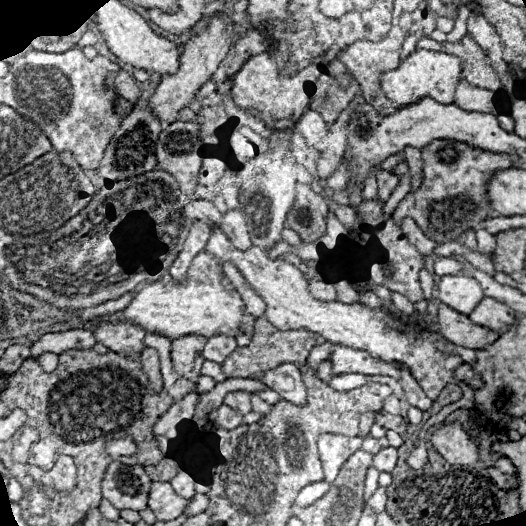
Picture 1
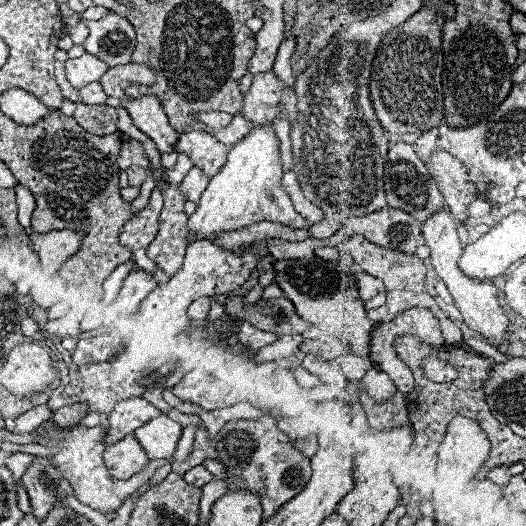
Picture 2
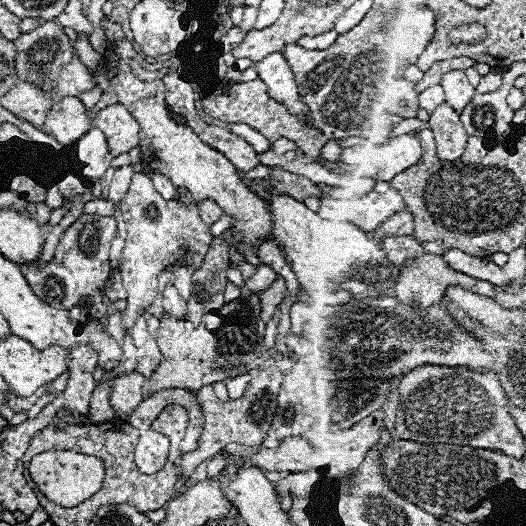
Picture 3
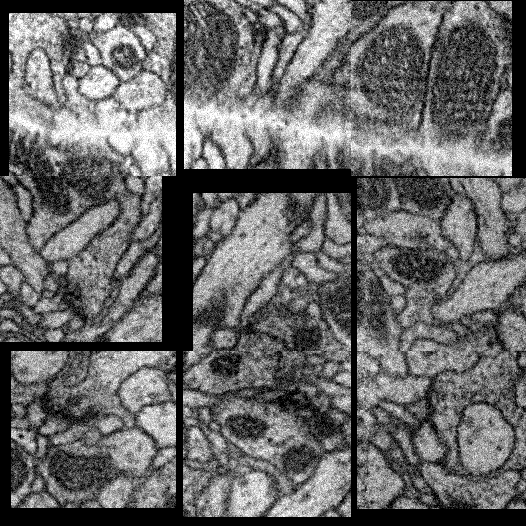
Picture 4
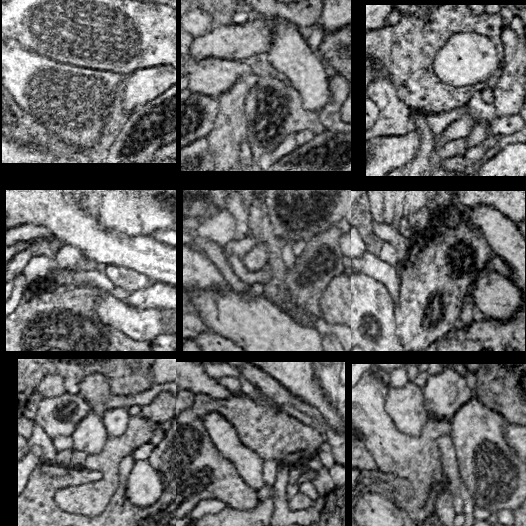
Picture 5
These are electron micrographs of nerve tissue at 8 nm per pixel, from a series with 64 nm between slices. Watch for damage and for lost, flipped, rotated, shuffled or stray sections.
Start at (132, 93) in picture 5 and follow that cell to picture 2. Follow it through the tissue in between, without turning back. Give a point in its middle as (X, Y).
(449, 174)

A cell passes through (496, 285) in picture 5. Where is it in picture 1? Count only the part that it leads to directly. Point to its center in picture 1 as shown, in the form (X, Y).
(512, 190)

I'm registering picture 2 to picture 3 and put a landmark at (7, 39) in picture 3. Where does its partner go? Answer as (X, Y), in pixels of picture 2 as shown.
(42, 525)

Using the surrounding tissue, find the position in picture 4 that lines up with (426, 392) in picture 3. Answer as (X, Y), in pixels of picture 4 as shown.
(376, 98)

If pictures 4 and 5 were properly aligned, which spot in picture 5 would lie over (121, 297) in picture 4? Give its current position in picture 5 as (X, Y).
(300, 409)

